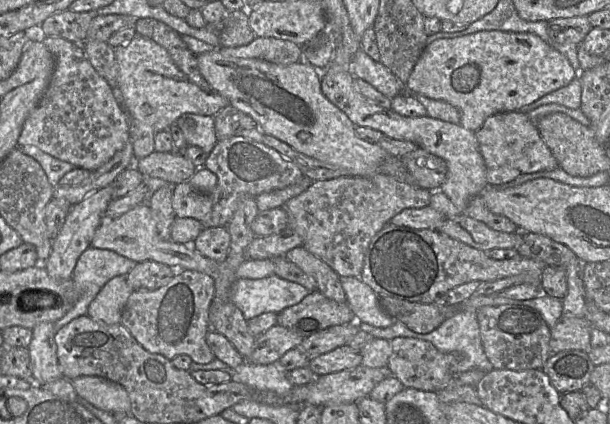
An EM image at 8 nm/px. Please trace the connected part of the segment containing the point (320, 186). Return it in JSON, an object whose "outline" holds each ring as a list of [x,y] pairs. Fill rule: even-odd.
{"outline":[[[377,173],[372,177],[350,176],[312,182],[307,190],[282,207],[288,216],[288,228],[303,239],[307,251],[328,264],[340,278],[360,278],[372,238],[403,210],[428,207],[431,193],[415,184]]]}

